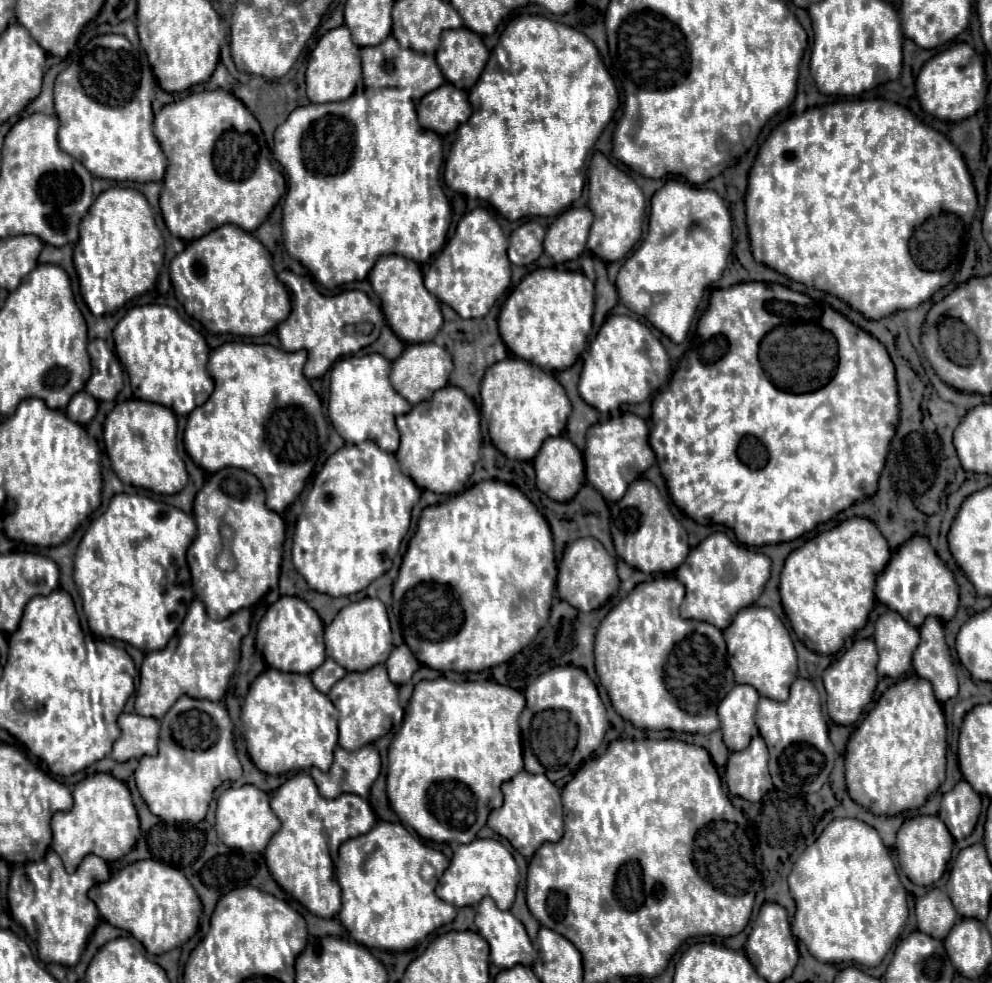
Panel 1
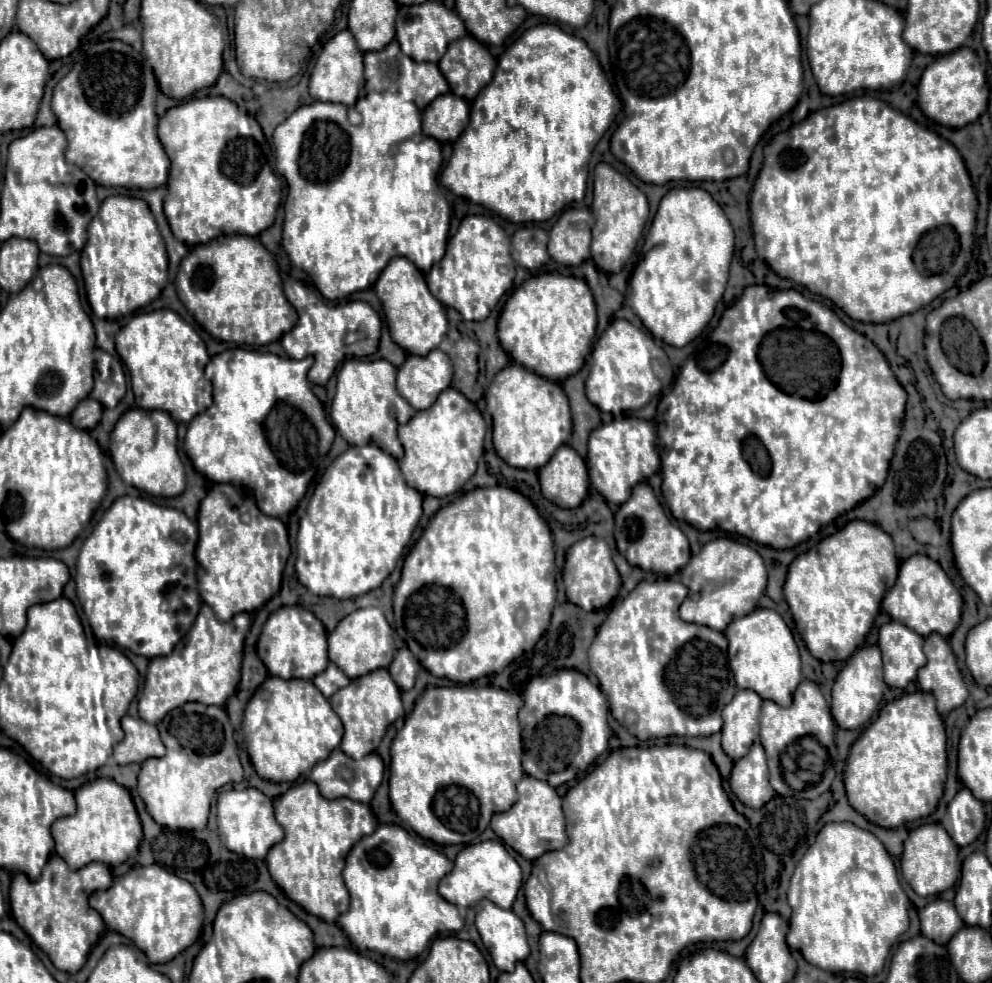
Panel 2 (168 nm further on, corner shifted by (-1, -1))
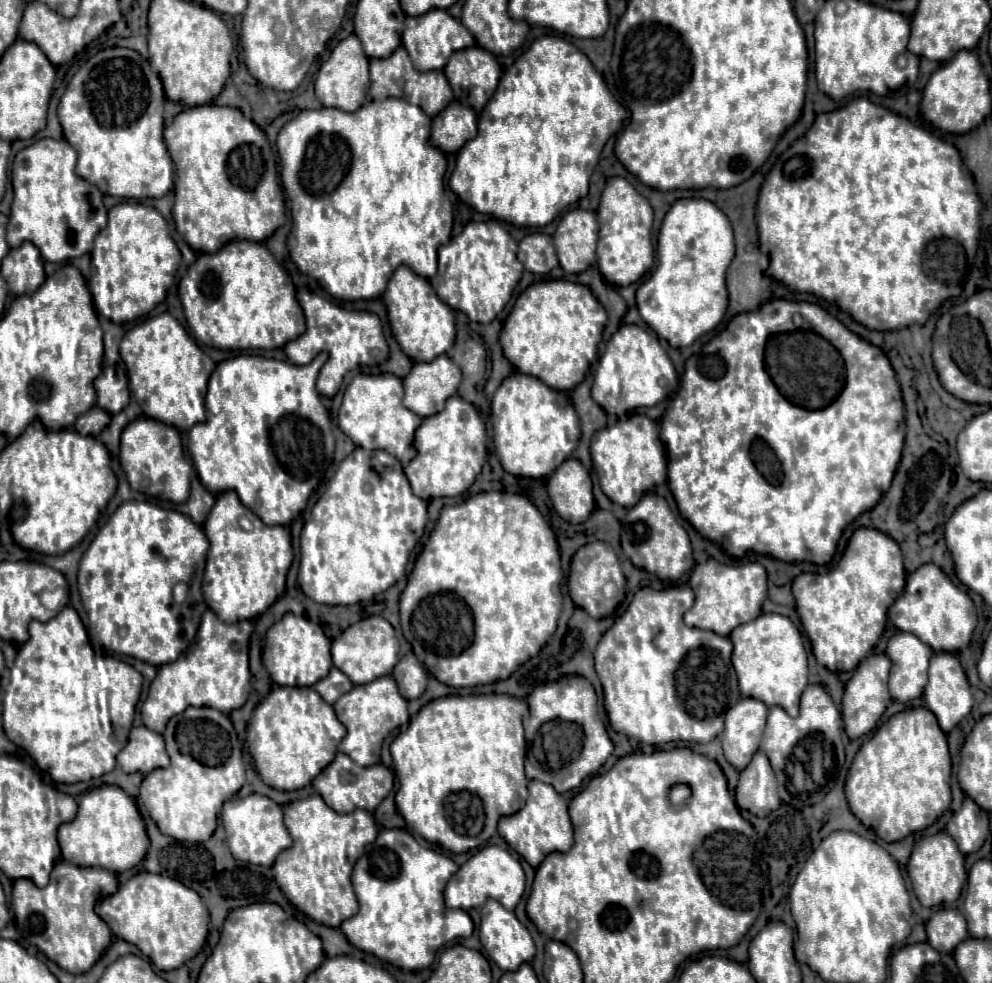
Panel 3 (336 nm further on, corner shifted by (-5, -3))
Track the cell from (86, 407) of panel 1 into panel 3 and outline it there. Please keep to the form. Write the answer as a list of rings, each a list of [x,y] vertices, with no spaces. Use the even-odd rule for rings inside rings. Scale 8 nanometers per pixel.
[[[94,406],[94,408],[90,408],[90,412],[82,414],[82,416],[76,420],[74,428],[76,428],[82,436],[98,436],[98,434],[108,426],[108,422],[110,422],[110,414],[108,414],[106,410],[102,410],[102,408]]]

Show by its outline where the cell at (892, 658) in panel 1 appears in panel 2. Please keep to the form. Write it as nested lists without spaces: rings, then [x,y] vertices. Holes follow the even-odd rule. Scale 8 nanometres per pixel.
[[[888,622],[880,628],[878,648],[884,658],[884,680],[890,688],[906,688],[916,678],[918,670],[926,664],[922,646],[924,646],[924,638],[900,622]]]

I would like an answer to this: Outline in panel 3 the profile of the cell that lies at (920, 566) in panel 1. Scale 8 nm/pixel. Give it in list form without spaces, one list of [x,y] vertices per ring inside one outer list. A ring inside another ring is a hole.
[[[922,564],[908,574],[902,596],[890,606],[888,618],[902,632],[914,632],[920,640],[926,640],[936,652],[958,652],[968,646],[974,626],[976,608],[966,592],[956,588],[950,578],[936,564]]]

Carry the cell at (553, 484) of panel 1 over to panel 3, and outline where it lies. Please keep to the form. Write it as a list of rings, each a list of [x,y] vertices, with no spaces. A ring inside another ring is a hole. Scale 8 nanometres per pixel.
[[[576,458],[564,460],[548,478],[548,496],[554,510],[572,524],[584,522],[594,510],[590,474]]]

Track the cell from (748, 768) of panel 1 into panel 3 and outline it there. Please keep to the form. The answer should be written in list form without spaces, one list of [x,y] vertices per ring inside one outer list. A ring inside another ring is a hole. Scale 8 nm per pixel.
[[[760,750],[754,754],[754,760],[740,772],[736,804],[760,818],[768,816],[774,808],[780,806],[774,772],[770,768],[768,756]]]

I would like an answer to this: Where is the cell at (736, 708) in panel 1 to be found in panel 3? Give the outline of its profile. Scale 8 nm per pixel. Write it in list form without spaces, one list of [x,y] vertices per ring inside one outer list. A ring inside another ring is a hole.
[[[742,698],[726,712],[722,748],[726,760],[736,770],[746,768],[758,750],[766,726],[766,712],[768,706],[756,698]]]

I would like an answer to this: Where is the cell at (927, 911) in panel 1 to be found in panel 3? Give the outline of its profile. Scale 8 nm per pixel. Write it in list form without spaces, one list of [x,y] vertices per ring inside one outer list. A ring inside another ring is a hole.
[[[942,908],[932,914],[932,918],[926,922],[926,934],[928,944],[932,948],[938,948],[938,952],[954,952],[954,948],[966,940],[966,920],[958,910]]]

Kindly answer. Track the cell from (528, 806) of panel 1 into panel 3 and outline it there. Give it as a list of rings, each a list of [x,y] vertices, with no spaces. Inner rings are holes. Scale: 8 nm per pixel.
[[[530,780],[528,782],[528,798],[526,798],[524,808],[518,810],[514,816],[504,816],[498,822],[498,834],[532,868],[536,868],[546,858],[546,854],[568,852],[574,844],[572,824],[570,824],[570,816],[568,816],[568,802],[554,788],[550,788],[550,784]]]

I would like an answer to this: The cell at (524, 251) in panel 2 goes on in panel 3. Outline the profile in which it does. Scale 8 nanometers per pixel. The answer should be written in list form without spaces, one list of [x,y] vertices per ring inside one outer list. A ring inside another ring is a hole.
[[[528,234],[518,244],[518,260],[524,264],[528,272],[546,274],[554,266],[558,266],[558,258],[554,252],[554,242],[546,234]]]

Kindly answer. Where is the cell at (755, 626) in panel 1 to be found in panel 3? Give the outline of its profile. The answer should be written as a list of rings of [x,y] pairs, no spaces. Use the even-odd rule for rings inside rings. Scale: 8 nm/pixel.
[[[760,614],[750,624],[740,624],[738,628],[734,628],[734,632],[730,634],[730,640],[734,644],[732,664],[738,674],[742,696],[762,700],[766,706],[782,706],[790,716],[798,716],[798,702],[804,688],[808,686],[808,662],[806,662],[806,652],[804,652],[798,628],[786,616]]]

